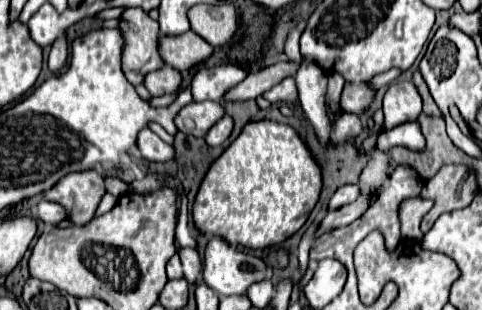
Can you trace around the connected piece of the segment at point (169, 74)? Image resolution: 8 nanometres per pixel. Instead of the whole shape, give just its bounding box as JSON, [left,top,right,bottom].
[146,65,182,97]

